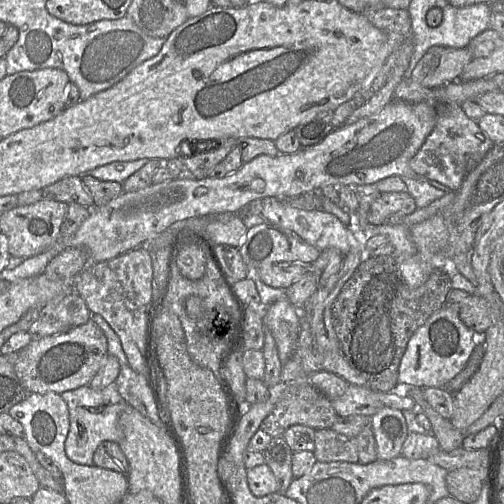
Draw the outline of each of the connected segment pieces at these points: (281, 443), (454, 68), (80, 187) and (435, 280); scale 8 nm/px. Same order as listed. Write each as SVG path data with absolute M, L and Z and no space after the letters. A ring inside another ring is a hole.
M281 436L272 437L265 451L265 464L272 470L278 484L278 493L285 494L294 476L292 474L293 451Z
M433 46L415 66L411 78L426 88L438 88L458 80L464 67L471 61L467 47Z
M81 176L63 178L42 189L44 199L58 202L78 203L85 207L94 205L93 197L85 188Z
M391 255L370 256L359 264L343 285L335 299L331 313L335 332L343 356L349 365L367 382L367 387L378 392L390 392L398 383L398 368L409 339L414 332L437 310L445 305L451 287L448 269L436 268L419 287L409 287L399 273L399 263Z

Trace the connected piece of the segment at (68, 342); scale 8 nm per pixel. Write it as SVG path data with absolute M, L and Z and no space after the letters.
M93 320L55 335L31 341L17 352L14 370L30 393L61 394L88 385L108 356L107 339Z

